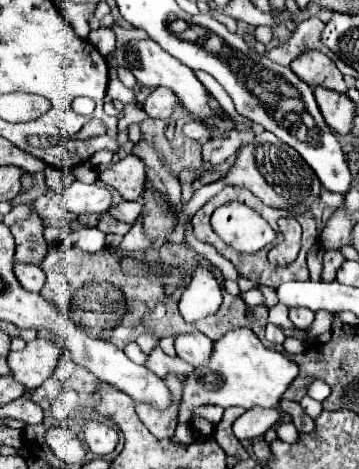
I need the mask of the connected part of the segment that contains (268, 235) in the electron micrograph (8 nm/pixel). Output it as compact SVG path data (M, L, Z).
M240 202L220 206L212 214L212 230L230 248L242 254L254 254L276 242L276 232L252 208Z

